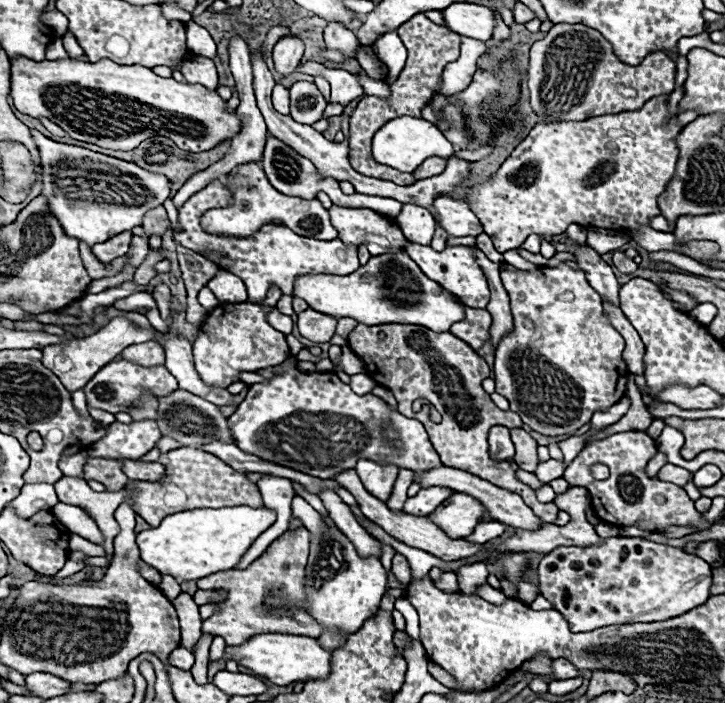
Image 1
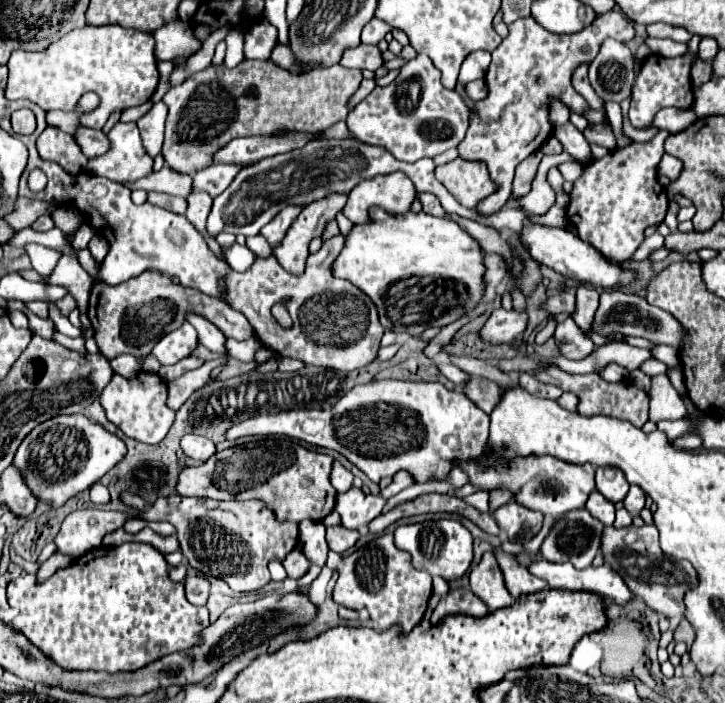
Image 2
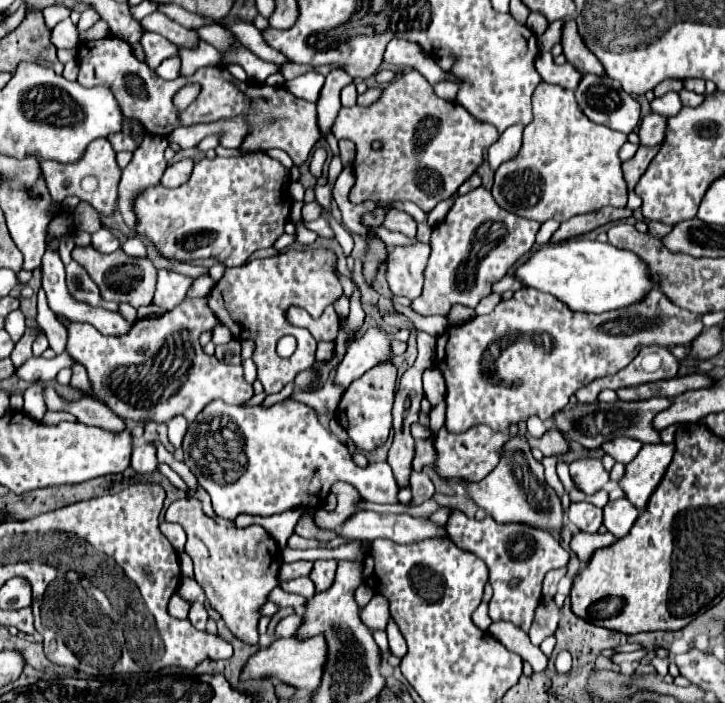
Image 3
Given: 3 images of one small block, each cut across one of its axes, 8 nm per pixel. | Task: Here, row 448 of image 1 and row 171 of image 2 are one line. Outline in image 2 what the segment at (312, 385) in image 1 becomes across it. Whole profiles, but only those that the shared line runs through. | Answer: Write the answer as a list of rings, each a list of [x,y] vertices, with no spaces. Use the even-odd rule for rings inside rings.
[[[348,138],[348,142],[310,142],[308,146],[304,146],[304,150],[292,150],[288,154],[280,154],[276,158],[266,158],[266,160],[260,160],[260,162],[248,166],[248,168],[242,168],[240,174],[234,178],[234,182],[218,198],[214,198],[206,228],[208,228],[210,236],[216,236],[218,232],[254,236],[284,206],[290,206],[290,204],[306,206],[308,202],[324,198],[328,192],[342,192],[344,194],[344,192],[350,192],[358,182],[362,182],[366,178],[372,178],[378,174],[390,174],[396,170],[402,170],[414,182],[414,186],[420,194],[422,192],[436,194],[448,214],[458,214],[462,218],[470,218],[474,222],[496,228],[498,232],[502,232],[504,228],[508,228],[510,234],[520,232],[524,218],[532,218],[534,222],[540,222],[544,226],[556,226],[556,228],[568,226],[566,210],[558,208],[558,206],[552,206],[548,210],[548,214],[544,214],[544,216],[528,216],[514,204],[510,204],[510,208],[504,206],[504,210],[490,214],[490,216],[482,216],[476,208],[468,210],[468,208],[460,206],[454,200],[454,196],[436,180],[434,168],[436,168],[436,164],[430,158],[422,158],[414,164],[400,162],[392,154],[388,154],[388,150],[384,150],[380,146],[370,146],[370,144],[358,142],[354,138]]]

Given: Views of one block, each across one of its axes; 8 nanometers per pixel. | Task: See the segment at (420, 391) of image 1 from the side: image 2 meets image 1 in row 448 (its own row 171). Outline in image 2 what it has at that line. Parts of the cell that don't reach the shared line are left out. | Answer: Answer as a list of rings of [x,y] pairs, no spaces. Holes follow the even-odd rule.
[[[456,158],[444,166],[438,166],[436,178],[466,208],[478,206],[484,198],[496,192],[496,184],[490,180],[488,168],[482,162]]]

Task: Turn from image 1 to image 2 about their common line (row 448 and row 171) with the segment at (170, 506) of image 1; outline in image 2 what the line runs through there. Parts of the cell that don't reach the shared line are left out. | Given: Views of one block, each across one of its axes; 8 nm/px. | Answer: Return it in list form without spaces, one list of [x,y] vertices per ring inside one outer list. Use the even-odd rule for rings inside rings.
[[[244,60],[236,68],[208,66],[202,72],[192,74],[182,84],[174,86],[162,100],[168,106],[166,134],[162,144],[162,156],[166,164],[178,174],[194,174],[212,166],[212,156],[224,148],[230,140],[256,134],[276,134],[278,130],[326,130],[334,122],[346,120],[348,100],[362,82],[362,70],[348,70],[340,64],[330,68],[316,68],[308,74],[292,74],[272,60]]]

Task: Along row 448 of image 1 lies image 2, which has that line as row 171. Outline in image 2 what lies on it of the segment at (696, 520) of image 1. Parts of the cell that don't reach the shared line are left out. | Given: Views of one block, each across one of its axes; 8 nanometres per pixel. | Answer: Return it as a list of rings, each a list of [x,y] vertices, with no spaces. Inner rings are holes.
[[[660,130],[644,144],[632,142],[630,146],[610,150],[600,160],[590,160],[582,176],[574,182],[566,214],[578,236],[596,246],[602,256],[610,260],[628,260],[644,242],[644,230],[664,220],[668,210],[666,190],[658,184],[658,164],[664,154],[664,140],[668,130]]]

